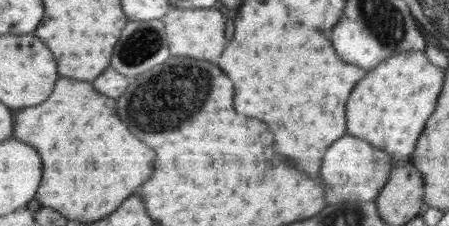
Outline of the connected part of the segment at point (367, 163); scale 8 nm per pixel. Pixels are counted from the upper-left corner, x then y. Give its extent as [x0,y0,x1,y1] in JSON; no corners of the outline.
[322,135,393,203]

